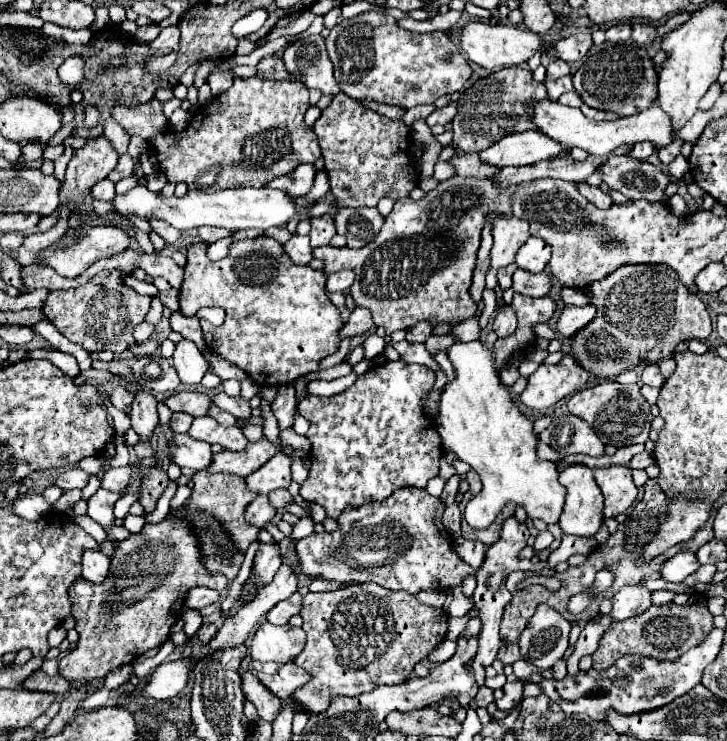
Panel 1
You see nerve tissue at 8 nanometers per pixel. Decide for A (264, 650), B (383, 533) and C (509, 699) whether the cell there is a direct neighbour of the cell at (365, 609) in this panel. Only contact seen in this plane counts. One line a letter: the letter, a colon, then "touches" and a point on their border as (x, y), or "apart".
A: touches (304, 644)
B: touches (386, 588)
C: apart

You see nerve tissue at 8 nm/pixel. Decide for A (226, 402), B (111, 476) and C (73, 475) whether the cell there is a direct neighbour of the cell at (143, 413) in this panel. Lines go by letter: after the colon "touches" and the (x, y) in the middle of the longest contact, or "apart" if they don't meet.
A: apart
B: apart
C: apart

